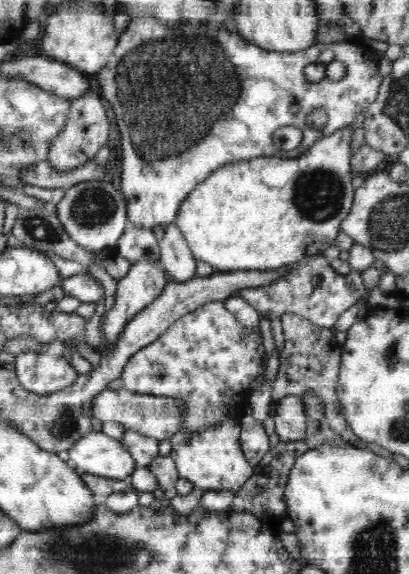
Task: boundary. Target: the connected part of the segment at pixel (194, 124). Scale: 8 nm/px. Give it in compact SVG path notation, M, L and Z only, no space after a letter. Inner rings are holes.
M137 17L135 20L132 18L129 22L129 26L120 34L117 46L113 54L109 57L109 62L106 62L106 65L96 73L96 80L98 82L96 89L99 89L99 94L102 94L100 96L103 96L103 98L108 100L109 104L113 106L113 110L115 114L117 114L117 124L119 124L119 130L121 130L121 142L123 142L121 148L123 148L123 154L120 188L127 201L128 224L151 230L156 226L168 225L176 219L181 203L185 200L185 197L198 184L201 184L214 170L237 161L248 161L252 158L273 156L272 154L275 154L275 151L281 156L285 154L283 159L292 159L303 154L305 150L317 142L319 137L330 136L350 126L351 122L353 122L361 112L365 114L367 108L375 102L375 98L377 98L377 94L379 94L379 86L381 86L381 82L383 82L383 75L379 73L378 67L379 52L379 47L371 42L346 39L341 42L335 42L335 44L317 42L308 49L303 49L296 53L280 53L262 49L260 46L246 41L240 37L232 27L231 32L227 32L227 30L223 30L223 28L215 32L215 28L209 26L209 24L203 24L203 26L197 24L197 26L193 26L191 22L185 22L185 26L177 26L177 30L175 30L175 28L171 28L171 26L163 24L163 22L159 22L159 20L155 20L155 18ZM323 50L332 50L334 52L334 60L339 60L346 64L347 71L341 80L331 80L325 76L319 80L319 82L311 82L305 77L305 66L318 62L319 56L321 56ZM315 109L323 109L323 111L327 113L327 124L319 133L313 132L304 122L304 118ZM286 126L293 126L301 130L301 133L303 133L303 140L295 149L279 152L279 149L273 146L273 134L279 128Z

